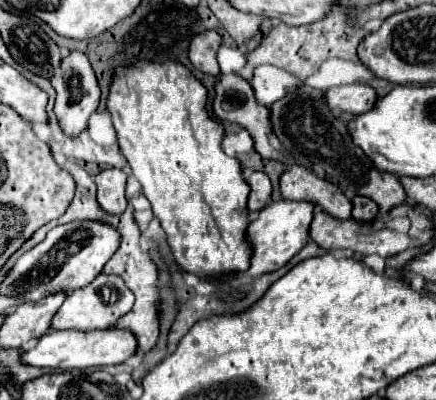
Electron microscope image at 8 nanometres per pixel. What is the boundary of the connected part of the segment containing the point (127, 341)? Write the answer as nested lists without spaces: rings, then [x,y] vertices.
[[[93,329],[93,331],[49,331],[39,343],[25,351],[23,361],[35,367],[51,367],[51,369],[85,369],[85,367],[103,367],[103,365],[119,365],[135,355],[137,343],[135,335],[129,329]]]

